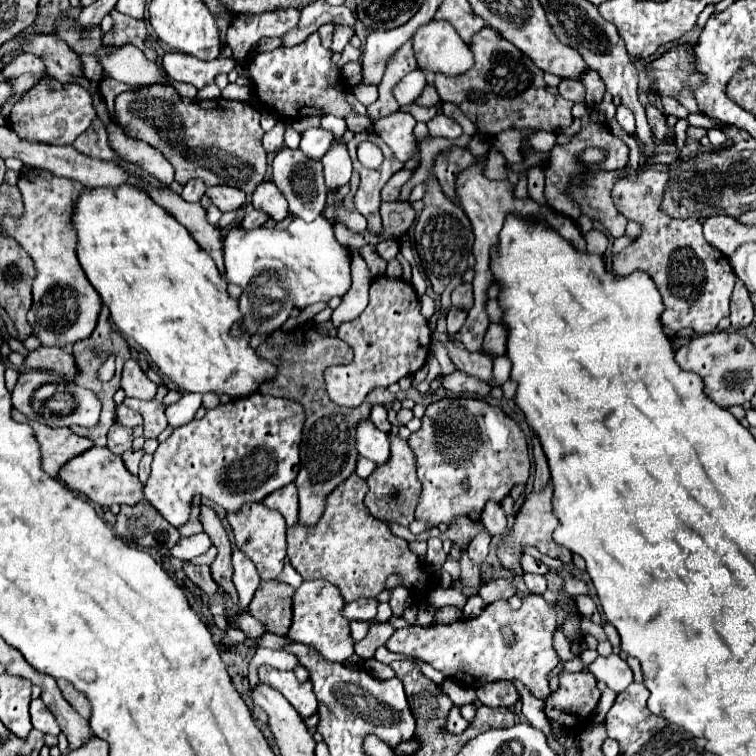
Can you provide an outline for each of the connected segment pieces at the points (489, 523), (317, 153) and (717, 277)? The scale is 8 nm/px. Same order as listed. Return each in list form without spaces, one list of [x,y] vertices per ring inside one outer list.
[[[489,502],[489,504],[485,506],[485,512],[483,512],[483,516],[481,516],[481,522],[485,524],[485,528],[489,530],[489,534],[491,534],[493,538],[501,538],[501,536],[505,536],[505,532],[507,532],[507,518],[505,518],[505,514],[503,514],[501,504]]]
[[[309,128],[303,138],[301,138],[301,152],[305,152],[305,156],[309,156],[311,160],[321,160],[323,154],[327,152],[329,144],[333,140],[331,132],[325,132],[323,128]]]
[[[647,168],[645,172],[641,172],[635,182],[619,180],[615,184],[615,188],[611,192],[615,206],[629,220],[641,222],[643,232],[631,246],[627,246],[625,250],[621,250],[619,254],[613,256],[613,272],[619,276],[625,276],[625,274],[633,272],[635,268],[647,272],[655,280],[661,296],[663,296],[665,312],[663,312],[661,320],[663,320],[665,328],[669,328],[671,332],[679,332],[681,328],[693,328],[697,334],[707,334],[707,332],[713,332],[717,328],[717,322],[729,314],[729,296],[731,296],[731,290],[735,284],[735,274],[733,274],[729,260],[721,252],[717,252],[711,244],[707,244],[707,240],[703,238],[703,232],[701,232],[701,222],[697,218],[677,220],[661,210],[661,202],[663,202],[663,194],[665,194],[667,186],[669,186],[669,174],[657,172],[653,168]]]

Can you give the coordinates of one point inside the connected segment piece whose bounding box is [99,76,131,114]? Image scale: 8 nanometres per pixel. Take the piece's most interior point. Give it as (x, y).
(108, 88)

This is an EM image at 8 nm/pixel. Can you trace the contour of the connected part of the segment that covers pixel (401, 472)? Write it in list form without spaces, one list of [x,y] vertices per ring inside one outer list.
[[[391,436],[391,456],[385,464],[373,470],[373,476],[367,478],[369,492],[365,496],[365,506],[369,512],[383,522],[395,522],[399,526],[409,526],[413,522],[413,514],[417,508],[417,500],[421,496],[421,482],[415,474],[415,458],[407,442],[399,436]]]

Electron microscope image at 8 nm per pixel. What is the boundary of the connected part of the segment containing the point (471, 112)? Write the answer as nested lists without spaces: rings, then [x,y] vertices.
[[[485,26],[469,44],[475,64],[461,76],[435,74],[435,88],[441,102],[453,102],[477,126],[479,134],[495,136],[507,128],[535,128],[553,132],[557,126],[571,126],[573,102],[565,100],[557,88],[547,86],[543,72],[517,46],[509,44],[493,28]]]

